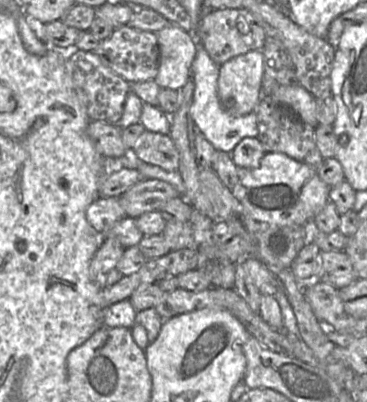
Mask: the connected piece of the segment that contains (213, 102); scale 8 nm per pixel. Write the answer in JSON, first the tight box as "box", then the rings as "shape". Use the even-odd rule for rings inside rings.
{"box":[190,39,259,153],"shape":[[[195,39],[196,56],[191,67],[194,81],[193,102],[190,109],[192,119],[205,138],[218,151],[231,153],[236,145],[245,137],[257,137],[259,134],[256,112],[236,116],[222,106],[218,96],[218,78],[220,65],[212,60],[201,43]]]}

